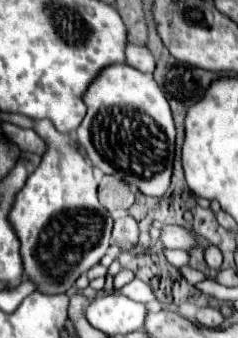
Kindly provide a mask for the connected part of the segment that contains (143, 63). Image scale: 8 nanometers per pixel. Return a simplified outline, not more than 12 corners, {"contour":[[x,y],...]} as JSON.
{"contour":[[127,44],[127,64],[153,74],[157,60],[147,48]]}

